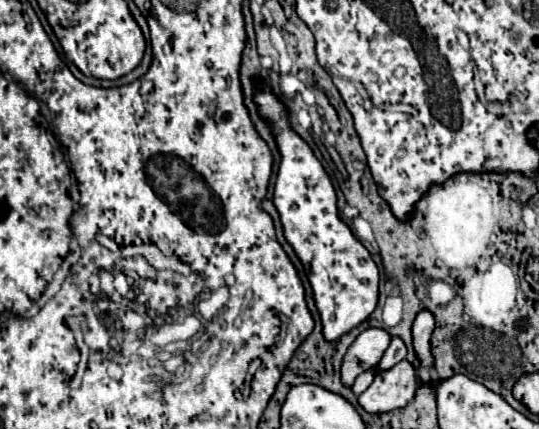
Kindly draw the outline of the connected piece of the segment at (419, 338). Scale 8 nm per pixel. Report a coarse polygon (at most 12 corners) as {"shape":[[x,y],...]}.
{"shape":[[420,311],[412,326],[419,380],[431,382],[434,316]]}

